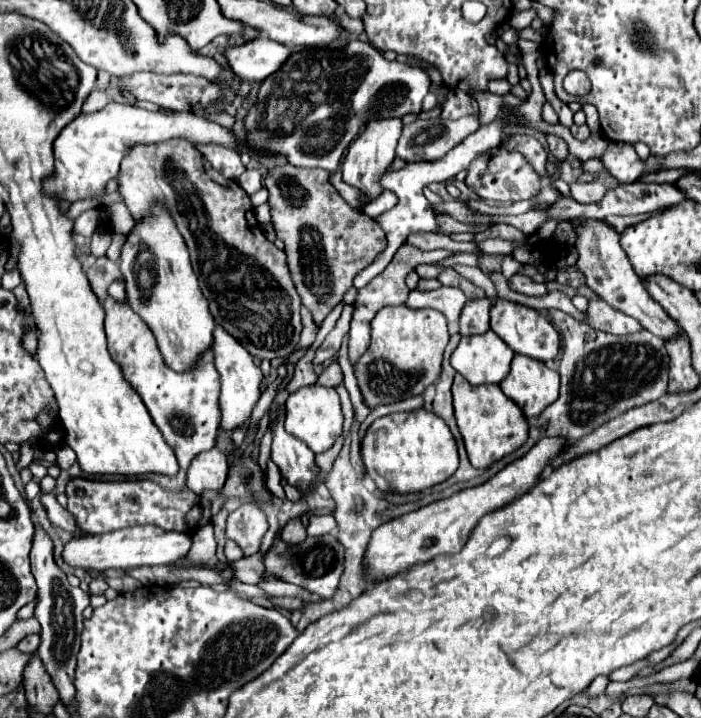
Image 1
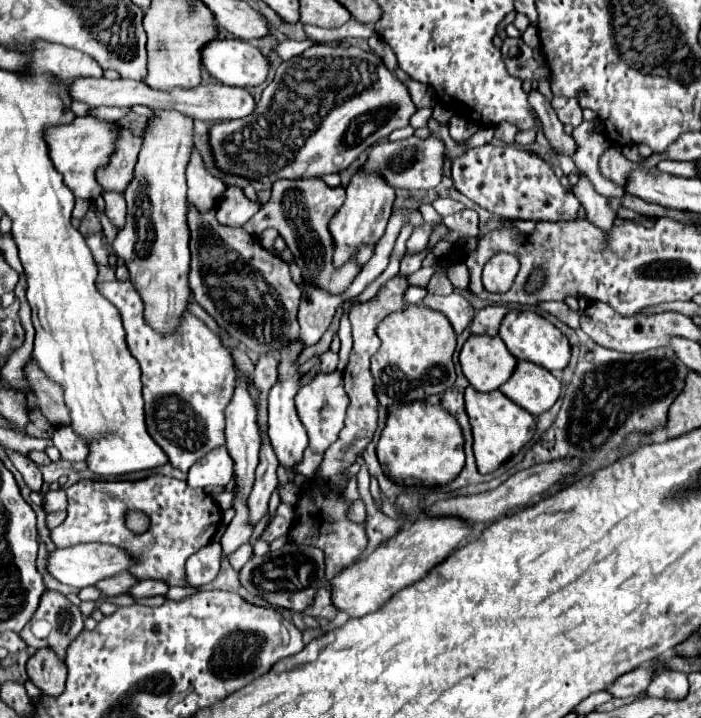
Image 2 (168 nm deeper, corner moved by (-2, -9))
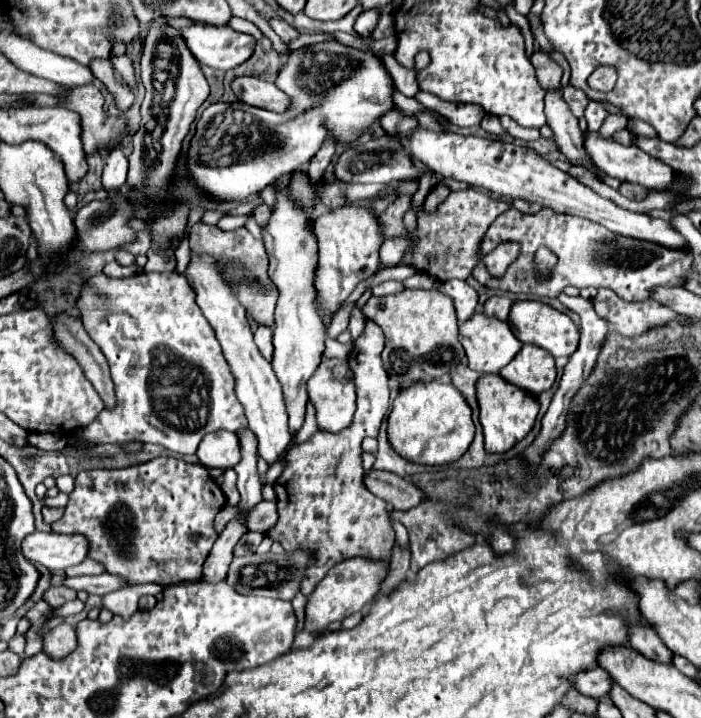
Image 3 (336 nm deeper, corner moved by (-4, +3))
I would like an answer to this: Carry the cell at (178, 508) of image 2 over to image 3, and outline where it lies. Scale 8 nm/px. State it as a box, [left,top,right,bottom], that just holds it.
[51,458,225,586]

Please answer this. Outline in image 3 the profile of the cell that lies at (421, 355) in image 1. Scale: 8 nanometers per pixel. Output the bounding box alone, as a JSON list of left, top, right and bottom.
[361,288,465,382]

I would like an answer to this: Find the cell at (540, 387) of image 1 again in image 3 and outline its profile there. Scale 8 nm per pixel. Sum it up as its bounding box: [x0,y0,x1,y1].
[499,346,557,396]

